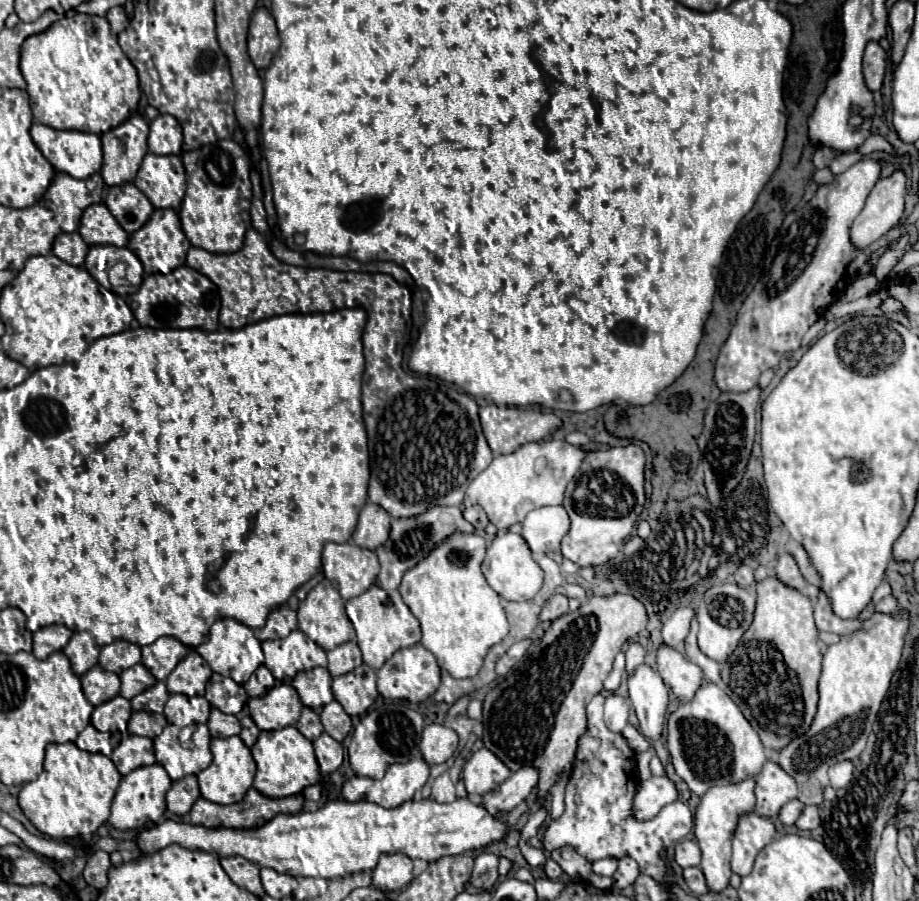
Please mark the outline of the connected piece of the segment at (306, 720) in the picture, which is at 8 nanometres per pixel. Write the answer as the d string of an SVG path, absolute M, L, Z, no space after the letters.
M304 707L302 713L300 713L300 719L296 723L296 729L310 741L314 741L318 735L322 735L322 721L320 717L310 709L310 707Z

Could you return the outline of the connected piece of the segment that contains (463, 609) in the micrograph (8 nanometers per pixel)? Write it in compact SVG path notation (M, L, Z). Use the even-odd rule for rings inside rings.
M454 533L424 561L406 571L398 587L404 603L420 621L420 643L454 679L474 677L488 649L508 635L508 621L500 595L486 583L480 571L484 555L484 537Z

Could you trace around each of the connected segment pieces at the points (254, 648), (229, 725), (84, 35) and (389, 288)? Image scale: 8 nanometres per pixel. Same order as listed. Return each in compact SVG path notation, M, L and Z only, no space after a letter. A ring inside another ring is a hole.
M228 617L218 619L210 627L210 639L206 643L202 643L196 651L208 661L208 665L214 673L226 675L226 677L234 679L238 685L246 683L246 679L256 671L256 667L260 667L264 663L260 641L254 637L252 629L246 627L244 623L240 623L236 619L228 619Z
M212 709L208 729L210 729L212 737L232 737L232 735L240 733L240 723L234 715L226 715L218 709Z
M76 13L74 17L62 17L48 31L28 37L22 45L20 69L28 83L26 91L30 95L34 121L52 129L74 129L82 133L104 135L106 131L128 121L138 111L138 103L142 97L138 71L120 49L104 17Z
M250 229L246 233L246 243L240 251L236 253L230 253L230 255L216 255L216 253L210 253L210 251L204 251L204 249L198 249L198 247L191 246L186 255L186 265L188 265L200 273L204 273L210 281L214 281L220 289L220 297L222 297L222 309L220 309L220 323L228 329L242 329L246 325L252 325L252 323L258 323L262 319L268 319L268 317L276 317L276 315L290 315L290 313L308 313L308 307L310 307L310 313L326 313L326 311L334 311L334 309L348 309L348 307L362 307L366 313L368 313L368 321L366 321L366 331L362 335L362 341L364 341L364 359L366 359L366 373L364 373L364 379L362 379L362 407L364 407L364 417L366 417L366 431L368 431L368 447L370 447L370 471L372 471L372 477L370 477L370 485L368 485L368 499L372 503L378 503L380 507L384 507L392 517L414 517L414 515L420 515L422 511L430 509L430 507L446 507L446 505L460 505L462 499L464 499L464 491L468 487L468 483L480 473L484 471L490 461L492 461L492 451L482 435L482 429L480 429L480 421L478 421L478 405L472 397L464 395L464 407L456 401L452 401L450 397L446 397L442 391L440 391L440 385L436 385L434 381L430 379L422 379L422 377L410 377L404 373L402 369L402 354L404 347L408 343L409 329L411 327L411 310L412 310L412 292L411 290L400 283L394 281L394 277L390 275L384 275L384 273L342 273L342 271L328 271L328 269L304 269L304 267L290 267L282 261L278 261L272 251L268 249L268 243L264 239L264 235L260 235L256 229Z

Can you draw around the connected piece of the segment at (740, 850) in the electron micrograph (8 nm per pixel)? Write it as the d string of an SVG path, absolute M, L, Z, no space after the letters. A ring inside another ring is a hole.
M744 813L736 825L736 841L732 841L732 871L740 877L752 871L752 863L762 847L774 839L774 823L756 813Z

